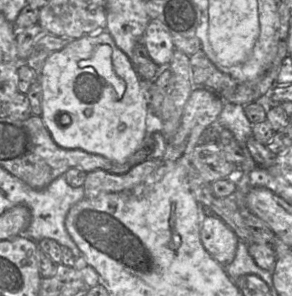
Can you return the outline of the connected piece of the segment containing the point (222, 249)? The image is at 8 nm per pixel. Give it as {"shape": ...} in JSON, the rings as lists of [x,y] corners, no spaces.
{"shape":[[[205,216],[200,227],[200,237],[205,250],[224,268],[235,258],[239,239],[217,216]]]}

